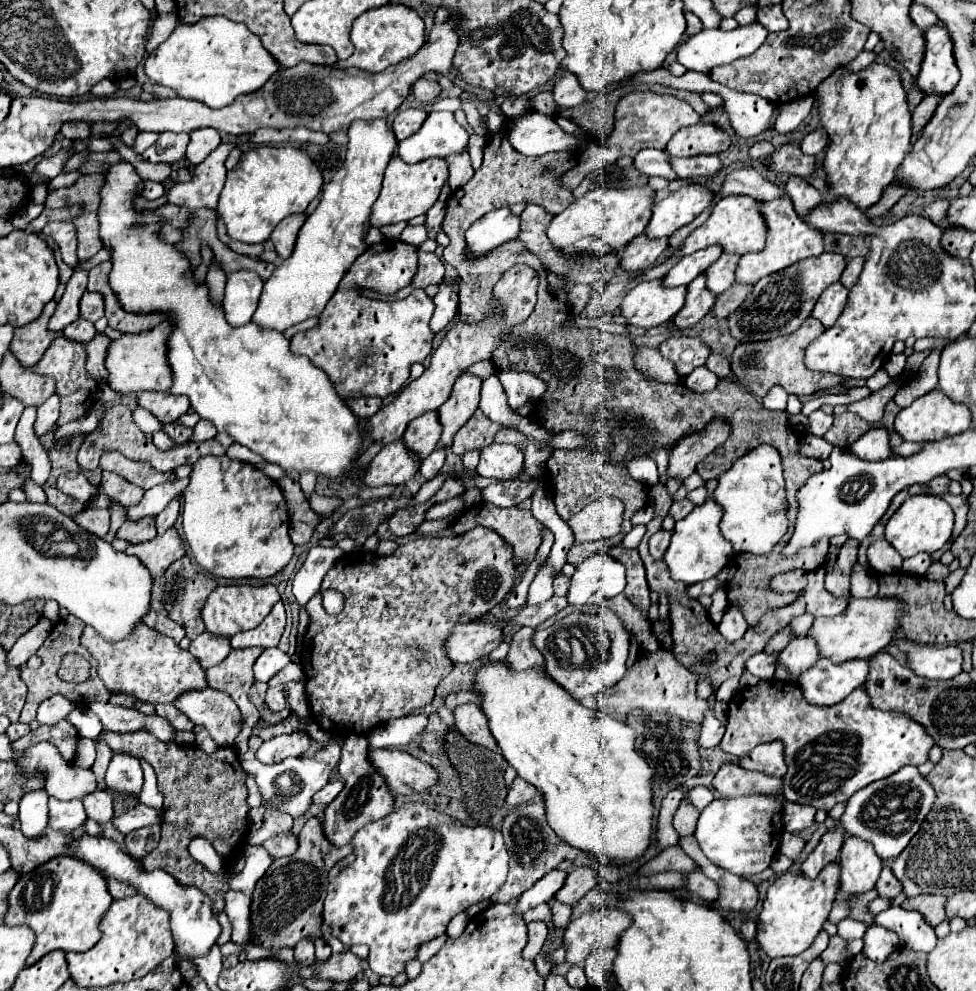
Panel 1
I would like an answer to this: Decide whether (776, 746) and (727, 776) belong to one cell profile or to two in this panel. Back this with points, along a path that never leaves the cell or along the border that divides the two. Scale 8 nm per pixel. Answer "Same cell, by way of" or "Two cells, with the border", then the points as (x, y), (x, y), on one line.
Two cells, with the border (739, 762), (740, 767), (744, 767), (745, 770), (759, 771), (765, 773), (766, 775), (772, 777), (779, 777), (782, 779)

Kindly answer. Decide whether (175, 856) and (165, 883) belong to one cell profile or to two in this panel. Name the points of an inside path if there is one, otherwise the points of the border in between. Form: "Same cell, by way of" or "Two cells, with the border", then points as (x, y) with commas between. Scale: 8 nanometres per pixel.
Two cells, with the border (141, 861), (148, 871), (163, 869), (180, 881), (180, 883), (193, 885), (207, 893), (213, 901), (213, 910), (219, 914)

